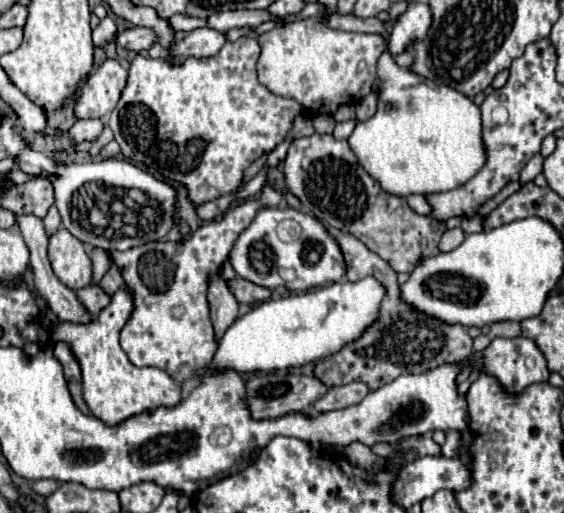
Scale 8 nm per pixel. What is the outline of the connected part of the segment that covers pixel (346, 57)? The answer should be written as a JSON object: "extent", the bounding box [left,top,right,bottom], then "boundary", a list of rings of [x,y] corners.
{"extent":[258,18,388,114],"boundary":[[[318,18],[276,26],[260,34],[258,42],[262,48],[258,80],[272,94],[298,100],[308,114],[334,114],[340,104],[354,104],[362,94],[370,94],[376,82],[378,56],[388,46],[380,34],[332,30]]]}

